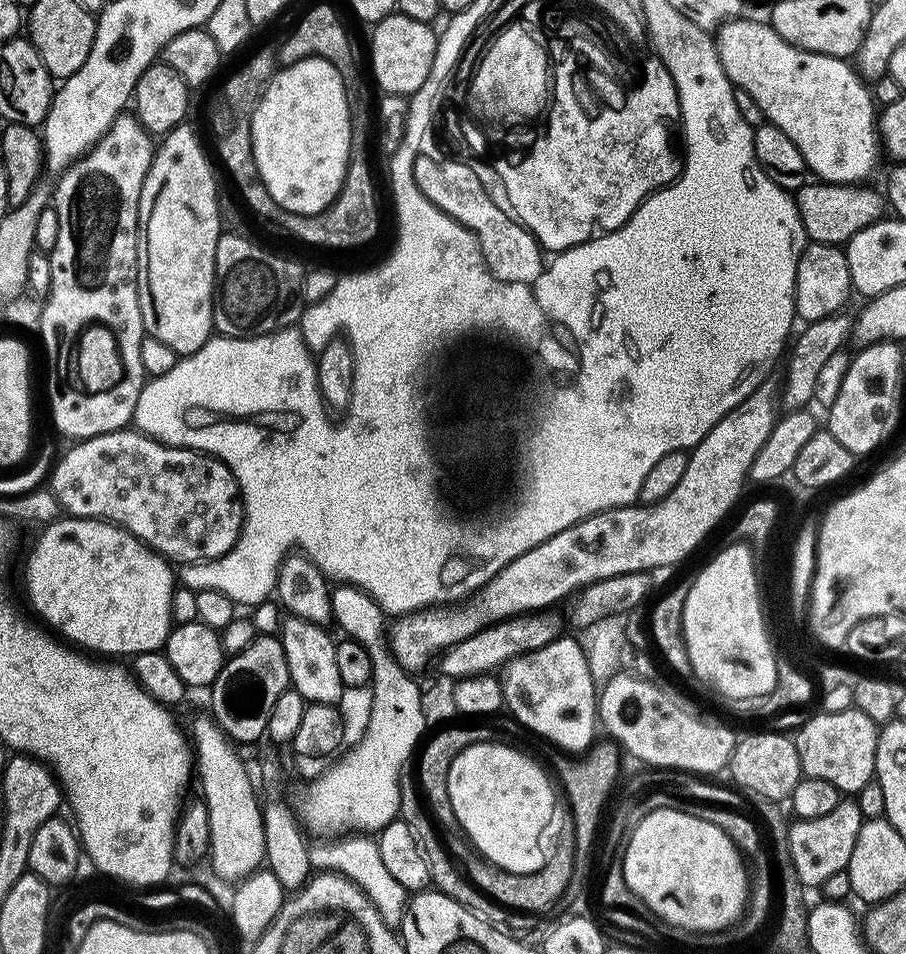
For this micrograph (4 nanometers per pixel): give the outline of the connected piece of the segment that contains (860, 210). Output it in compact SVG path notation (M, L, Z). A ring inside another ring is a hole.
M811 182L812 184L804 184L800 189L795 189L794 195L796 198L796 205L798 206L798 214L802 218L802 226L806 230L806 234L808 235L809 241L814 244L835 244L837 246L847 245L847 242L850 238L854 236L854 234L858 234L858 230L862 230L866 226L870 226L876 220L881 219L885 215L886 212L886 200L883 195L880 196L875 192L872 188L864 188L868 186L861 186L860 184L826 184L823 182Z

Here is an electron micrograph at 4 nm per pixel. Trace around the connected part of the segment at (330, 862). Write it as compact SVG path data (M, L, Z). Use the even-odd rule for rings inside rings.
M350 834L318 846L310 848L309 862L311 869L315 871L333 871L341 876L353 880L362 888L364 893L374 902L375 908L383 916L389 927L397 927L406 910L408 893L391 877L386 866L383 865L382 856L373 837L366 834Z

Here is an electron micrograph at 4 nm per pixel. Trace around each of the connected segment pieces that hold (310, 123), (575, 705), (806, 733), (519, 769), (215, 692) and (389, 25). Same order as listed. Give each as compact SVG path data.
M306 58L281 67L268 81L252 115L252 145L258 174L278 206L295 216L327 212L344 184L352 145L352 109L348 107L343 78L335 66L322 58Z
M560 635L536 651L520 655L506 663L500 672L505 707L526 728L572 753L582 754L595 743L598 732L598 686L591 674L588 658L577 637Z
M855 706L842 710L841 712L825 712L817 711L817 716L812 716L797 732L794 732L796 749L798 750L798 758L800 759L800 771L804 776L813 776L814 778L822 778L826 782L830 782L835 786L841 794L859 794L863 787L874 780L876 774L876 738L878 735L878 726L870 718L866 718L866 714L859 712Z
M496 743L475 744L454 758L446 770L446 804L452 807L461 833L483 859L507 872L530 875L546 859L540 853L540 835L552 820L556 796L547 774L526 753Z
M257 635L256 639L246 646L246 650L229 655L225 659L218 678L210 685L212 692L212 709L210 714L216 724L228 735L229 740L237 745L252 744L259 736L263 737L270 722L274 701L290 686L290 670L286 666L286 650L276 636Z
M399 14L382 18L371 29L372 72L385 93L410 97L433 75L432 63L438 39L437 29L434 29L432 24L414 22L414 18Z

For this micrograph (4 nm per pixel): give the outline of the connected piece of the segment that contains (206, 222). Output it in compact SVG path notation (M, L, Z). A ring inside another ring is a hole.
M185 122L178 125L159 141L158 147L153 151L150 170L144 179L138 202L138 233L142 235L136 241L136 285L144 331L158 342L170 346L170 350L174 350L177 357L194 354L214 335L214 254L218 238L222 235L220 200L216 197L216 176L212 173L212 164L190 124Z

